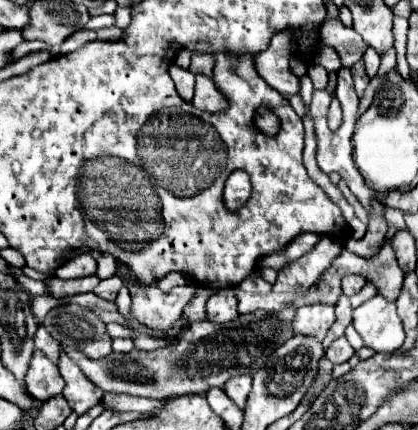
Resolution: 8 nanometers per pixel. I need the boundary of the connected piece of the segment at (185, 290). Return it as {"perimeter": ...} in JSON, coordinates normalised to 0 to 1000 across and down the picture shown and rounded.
{"perimeter":[[[313,665],[318,707],[313,726],[328,744],[376,772],[400,772],[433,740],[443,712],[457,702],[471,665],[423,665],[404,679],[390,679],[380,665]]]}

